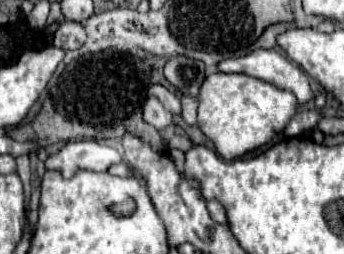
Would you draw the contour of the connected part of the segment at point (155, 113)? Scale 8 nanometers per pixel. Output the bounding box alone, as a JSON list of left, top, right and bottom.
[142,95,172,131]

